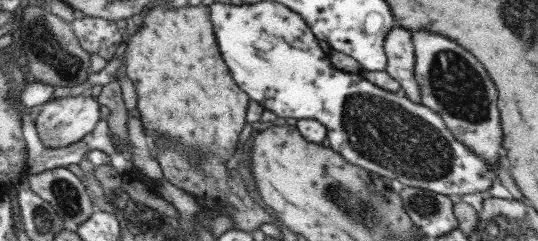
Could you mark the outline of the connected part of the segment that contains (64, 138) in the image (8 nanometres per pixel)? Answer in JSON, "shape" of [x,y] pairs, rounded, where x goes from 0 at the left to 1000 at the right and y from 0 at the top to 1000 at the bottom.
{"shape":[[[167,373],[141,402],[108,402],[76,436],[72,485],[65,494],[65,523],[82,610],[108,618],[132,593],[149,585],[160,556],[175,539],[186,498],[186,427],[171,398]]]}

